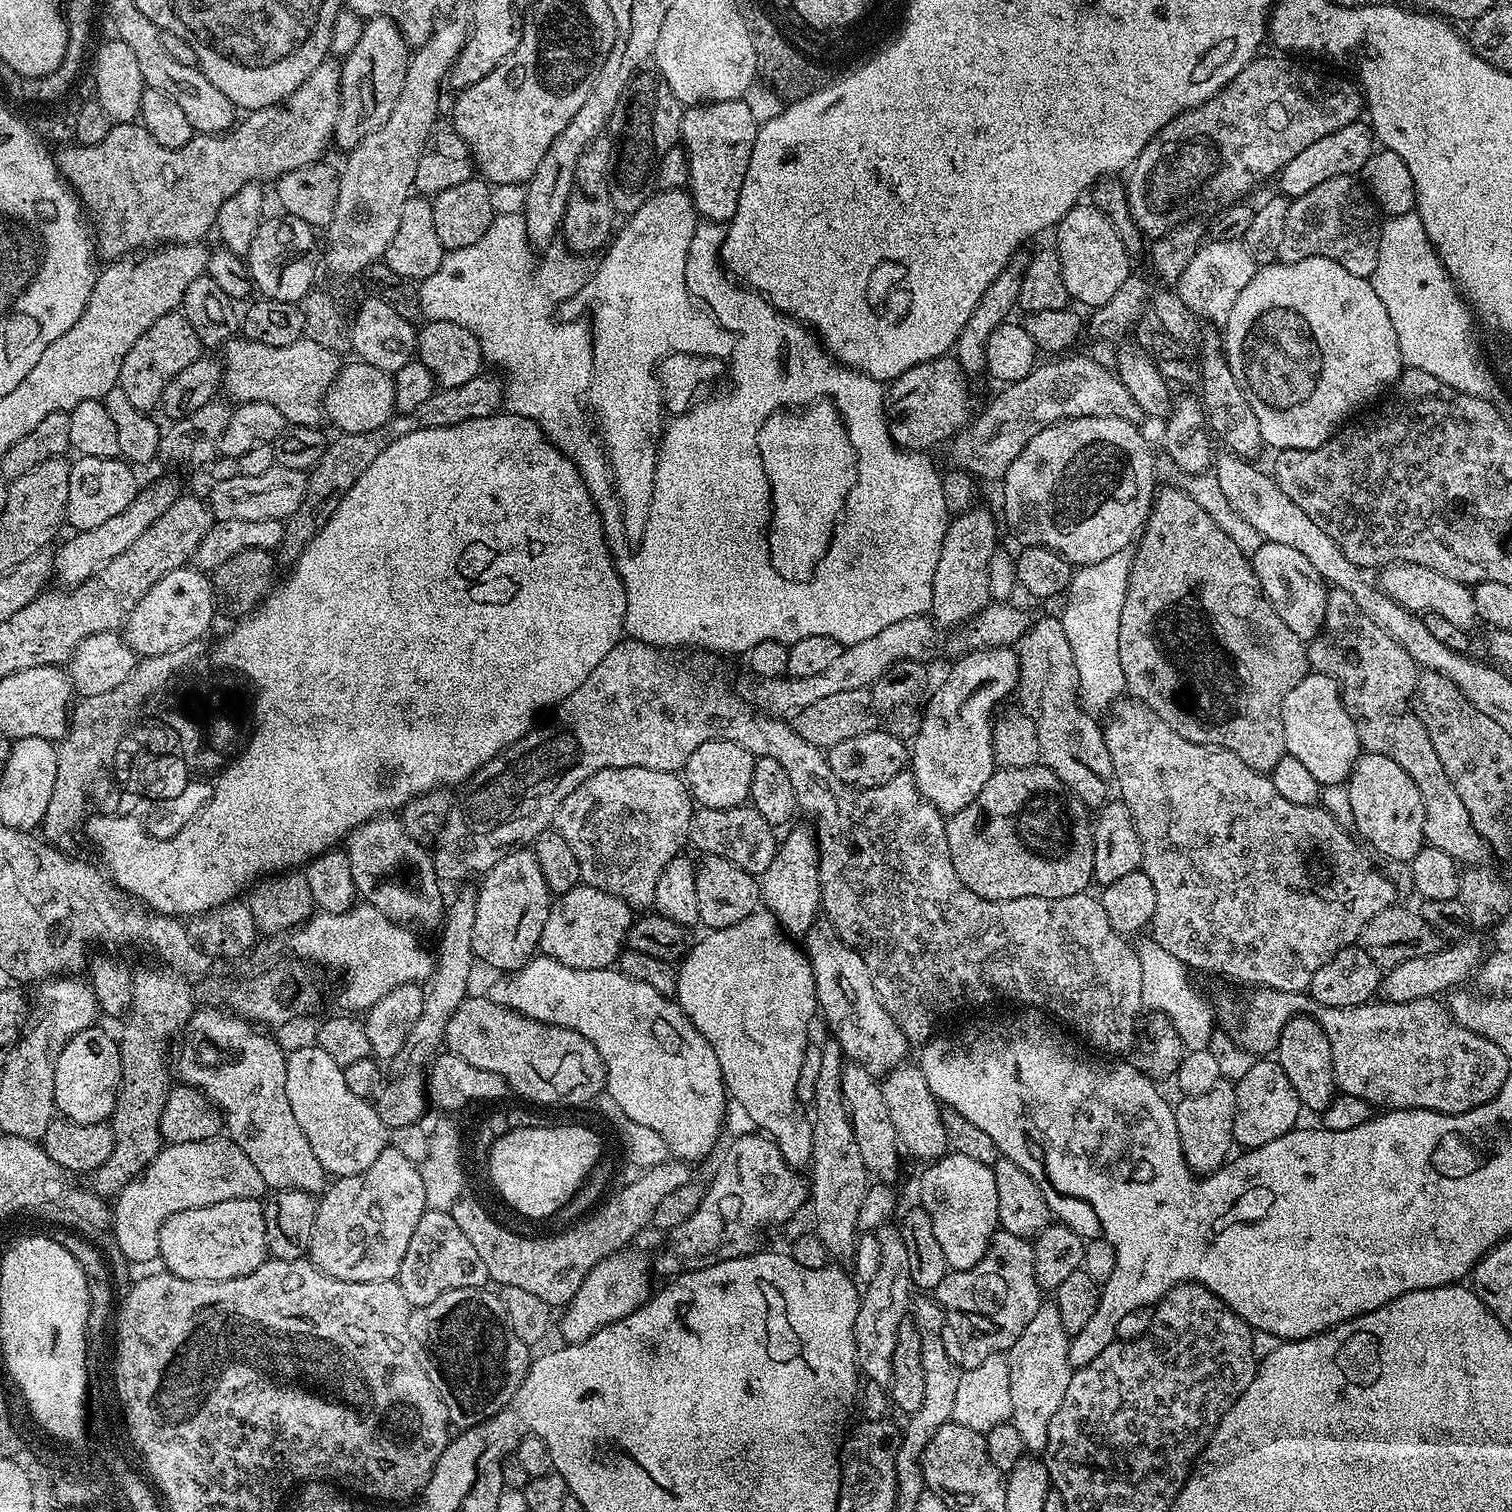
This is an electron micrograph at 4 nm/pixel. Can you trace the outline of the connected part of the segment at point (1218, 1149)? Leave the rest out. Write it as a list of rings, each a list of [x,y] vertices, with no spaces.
[[[1227,1079],[1219,1082],[1206,1094],[1184,1096],[1175,1101],[1178,1134],[1182,1142],[1182,1154],[1188,1167],[1197,1174],[1207,1174],[1221,1168],[1229,1159],[1234,1148],[1232,1131],[1234,1130],[1234,1110],[1236,1109],[1236,1090]]]

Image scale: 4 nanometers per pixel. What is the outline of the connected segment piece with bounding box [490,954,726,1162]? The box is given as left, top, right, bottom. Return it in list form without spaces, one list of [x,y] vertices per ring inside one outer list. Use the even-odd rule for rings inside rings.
[[[543,954],[529,960],[517,972],[497,978],[490,999],[532,1020],[574,1030],[589,1040],[604,1063],[604,1083],[608,1094],[622,1106],[627,1118],[654,1130],[675,1159],[681,1162],[704,1160],[719,1142],[720,1131],[724,1128],[726,1089],[724,1075],[718,1066],[718,1054],[714,1054],[710,1042],[702,1038],[675,999],[658,994],[658,990],[654,990],[654,986],[646,986],[646,982],[626,978],[626,974],[615,967],[574,970]]]

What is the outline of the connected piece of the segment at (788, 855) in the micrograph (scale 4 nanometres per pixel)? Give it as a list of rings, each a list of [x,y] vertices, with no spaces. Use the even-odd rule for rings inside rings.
[[[811,827],[792,828],[777,843],[774,862],[758,877],[763,907],[774,913],[781,929],[789,937],[803,938],[817,923],[820,903],[820,845]]]

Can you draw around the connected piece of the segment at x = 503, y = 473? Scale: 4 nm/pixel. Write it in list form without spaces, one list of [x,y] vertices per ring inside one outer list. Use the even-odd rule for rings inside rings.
[[[507,410],[486,418],[470,418],[466,422],[458,422],[454,426],[434,426],[433,428],[414,430],[410,434],[390,442],[390,446],[386,446],[386,450],[382,450],[382,454],[378,454],[378,458],[374,458],[374,462],[370,462],[370,466],[366,466],[362,478],[358,478],[358,482],[354,482],[354,486],[350,486],[347,494],[340,499],[338,510],[334,510],[334,514],[326,522],[326,526],[322,526],[322,530],[318,530],[318,534],[302,550],[300,557],[292,563],[287,572],[288,577],[284,581],[281,579],[253,612],[237,619],[236,625],[224,637],[219,637],[215,641],[216,645],[220,647],[220,660],[236,660],[236,664],[240,664],[240,668],[248,668],[248,672],[252,672],[252,680],[256,680],[256,684],[260,684],[260,736],[249,740],[248,749],[240,753],[242,766],[232,768],[232,772],[228,772],[228,776],[223,776],[220,780],[222,789],[218,792],[218,799],[213,800],[210,810],[212,814],[222,816],[220,822],[222,822],[224,830],[214,840],[212,856],[216,860],[222,858],[226,864],[222,868],[214,870],[212,874],[204,876],[202,882],[196,882],[196,890],[194,890],[194,896],[188,904],[188,908],[184,910],[184,918],[195,918],[223,904],[233,903],[239,897],[236,895],[240,891],[243,893],[265,874],[279,874],[285,870],[295,869],[297,866],[307,865],[308,861],[313,860],[314,857],[333,851],[339,845],[336,843],[339,840],[341,843],[360,824],[374,819],[375,816],[392,814],[403,809],[404,805],[411,802],[418,794],[426,794],[441,786],[463,785],[483,764],[490,762],[490,758],[494,758],[503,748],[508,748],[518,738],[531,732],[537,723],[536,715],[543,708],[552,708],[555,704],[556,707],[563,705],[565,698],[574,694],[574,690],[578,690],[578,686],[582,686],[582,682],[586,682],[586,678],[590,678],[590,670],[594,670],[594,666],[598,666],[598,662],[602,662],[602,658],[606,658],[606,654],[610,654],[612,647],[625,635],[627,591],[624,588],[624,580],[620,576],[619,567],[612,559],[612,552],[608,549],[608,543],[602,530],[602,520],[594,506],[594,498],[590,498],[590,490],[586,490],[586,482],[578,474],[574,462],[567,460],[546,439],[534,421],[527,420],[524,416],[514,416]]]

